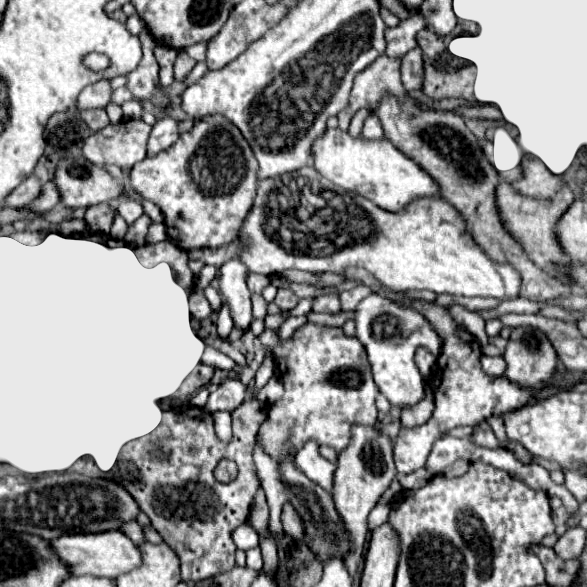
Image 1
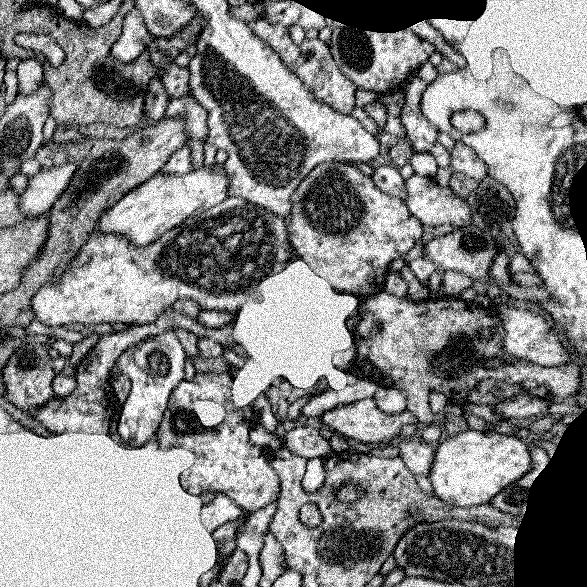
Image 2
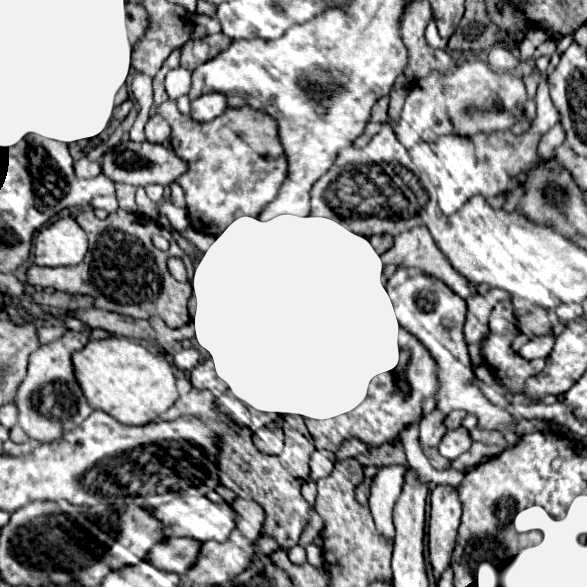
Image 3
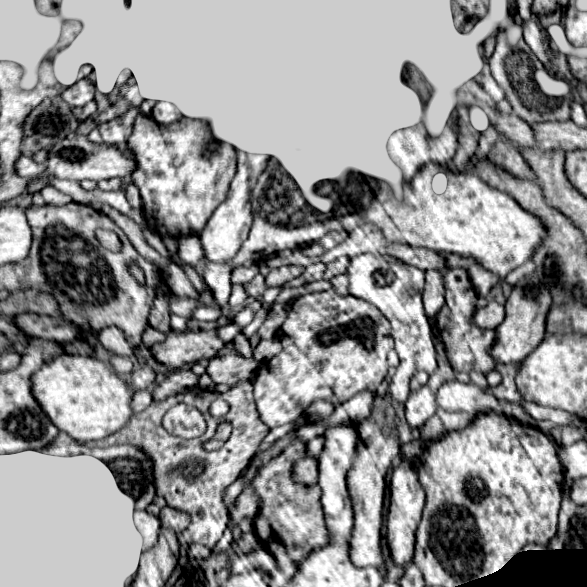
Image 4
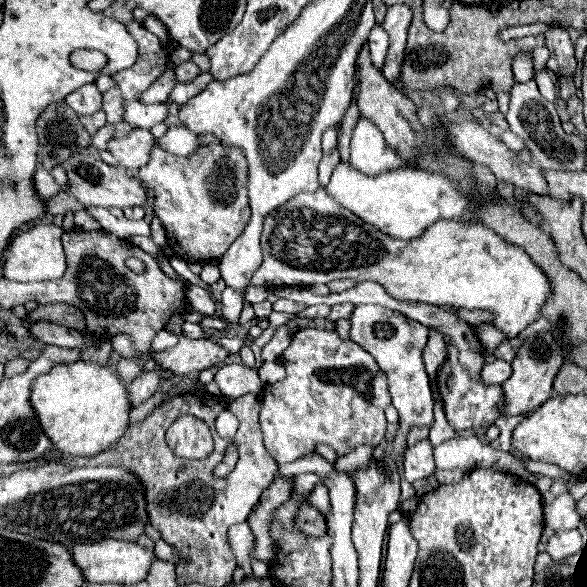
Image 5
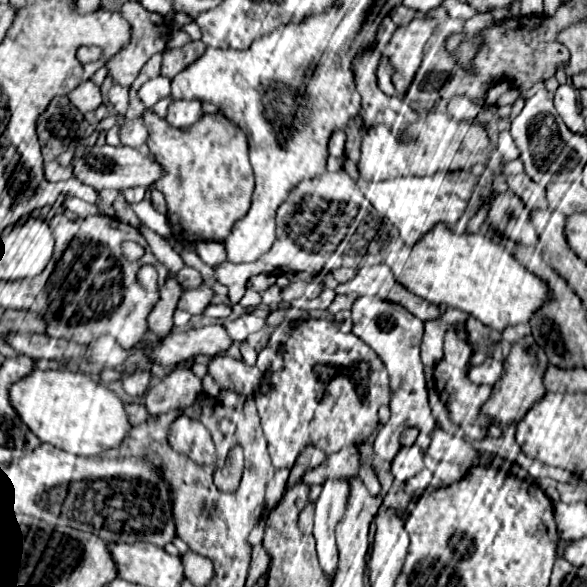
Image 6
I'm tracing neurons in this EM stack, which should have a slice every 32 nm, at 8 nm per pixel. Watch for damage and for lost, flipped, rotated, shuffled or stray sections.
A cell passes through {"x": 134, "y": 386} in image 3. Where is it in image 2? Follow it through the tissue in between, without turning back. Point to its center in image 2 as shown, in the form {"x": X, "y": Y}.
{"x": 468, "y": 471}

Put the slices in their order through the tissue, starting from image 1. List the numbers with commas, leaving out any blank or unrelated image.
1, 2, 5, 4, 6, 3

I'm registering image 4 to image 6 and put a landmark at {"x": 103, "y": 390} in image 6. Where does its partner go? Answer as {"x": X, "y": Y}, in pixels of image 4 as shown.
{"x": 119, "y": 377}

